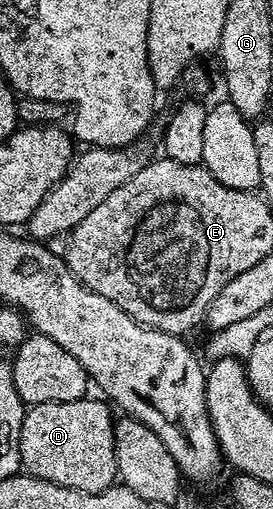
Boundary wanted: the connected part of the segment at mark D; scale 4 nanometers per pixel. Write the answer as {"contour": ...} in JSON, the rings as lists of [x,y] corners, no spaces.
{"contour":[[[85,395],[79,401],[33,405],[25,412],[20,463],[31,476],[79,493],[105,493],[117,484],[113,410],[103,400],[91,401],[90,398]]]}

